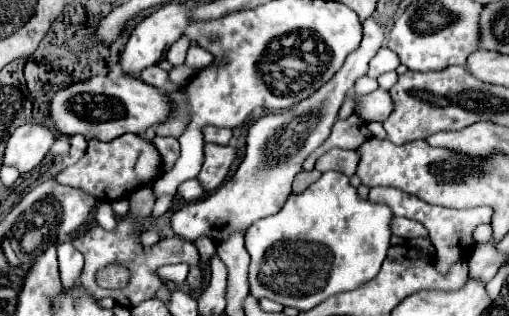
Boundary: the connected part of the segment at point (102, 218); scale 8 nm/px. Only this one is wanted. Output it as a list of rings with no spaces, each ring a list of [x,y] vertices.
[[[100,202],[96,208],[96,220],[104,230],[114,230],[116,228],[116,216],[110,208],[108,202]]]

